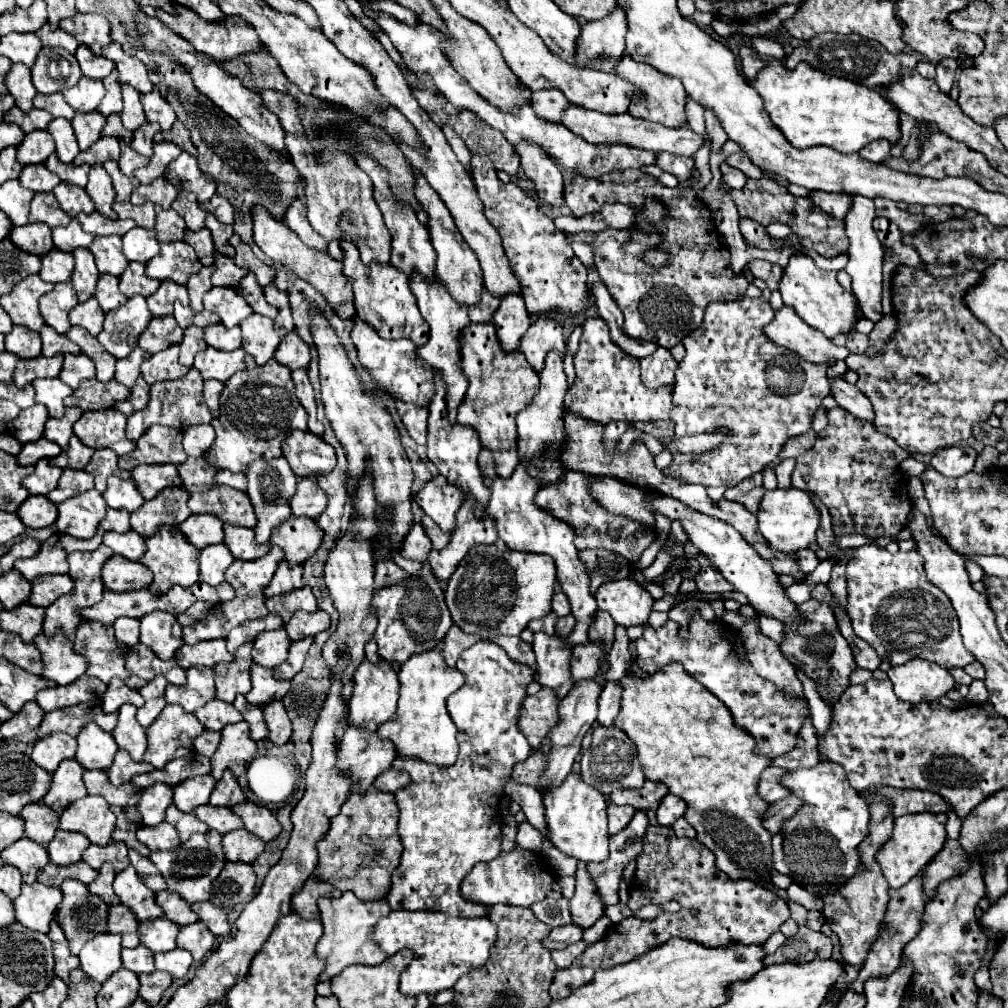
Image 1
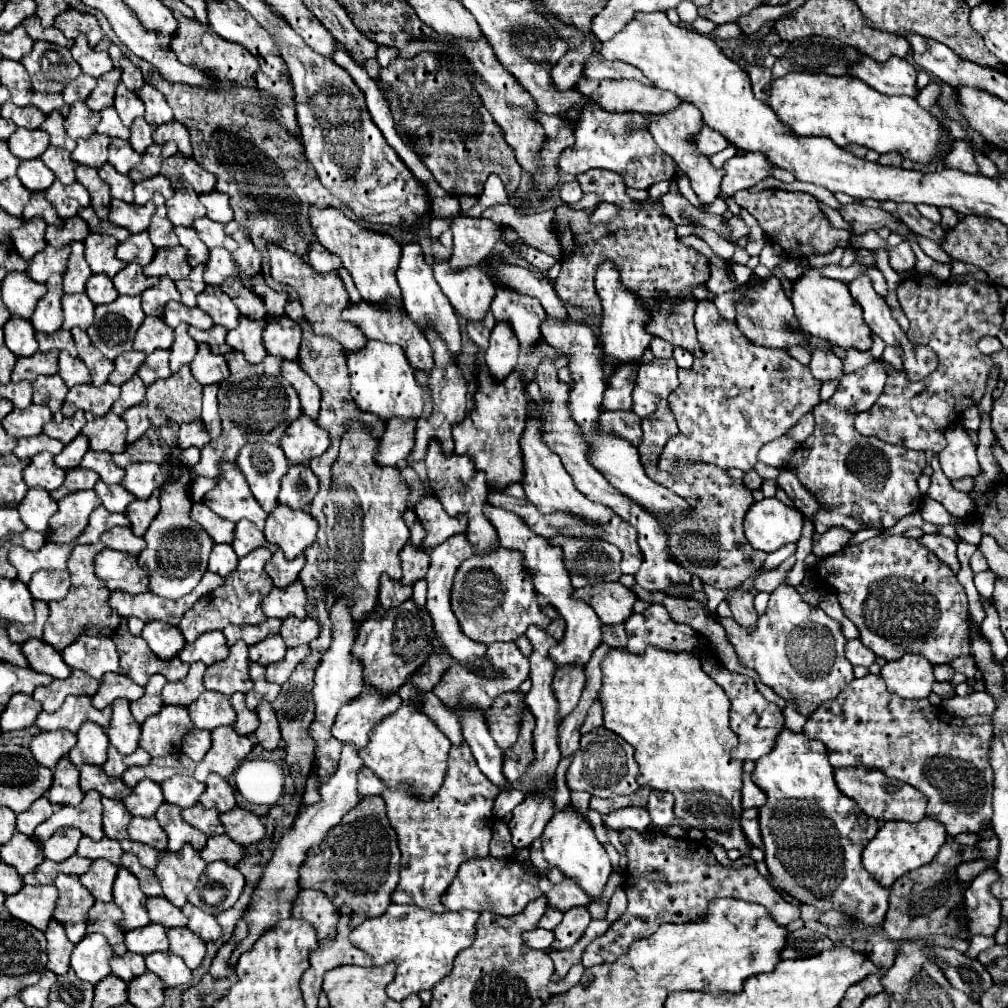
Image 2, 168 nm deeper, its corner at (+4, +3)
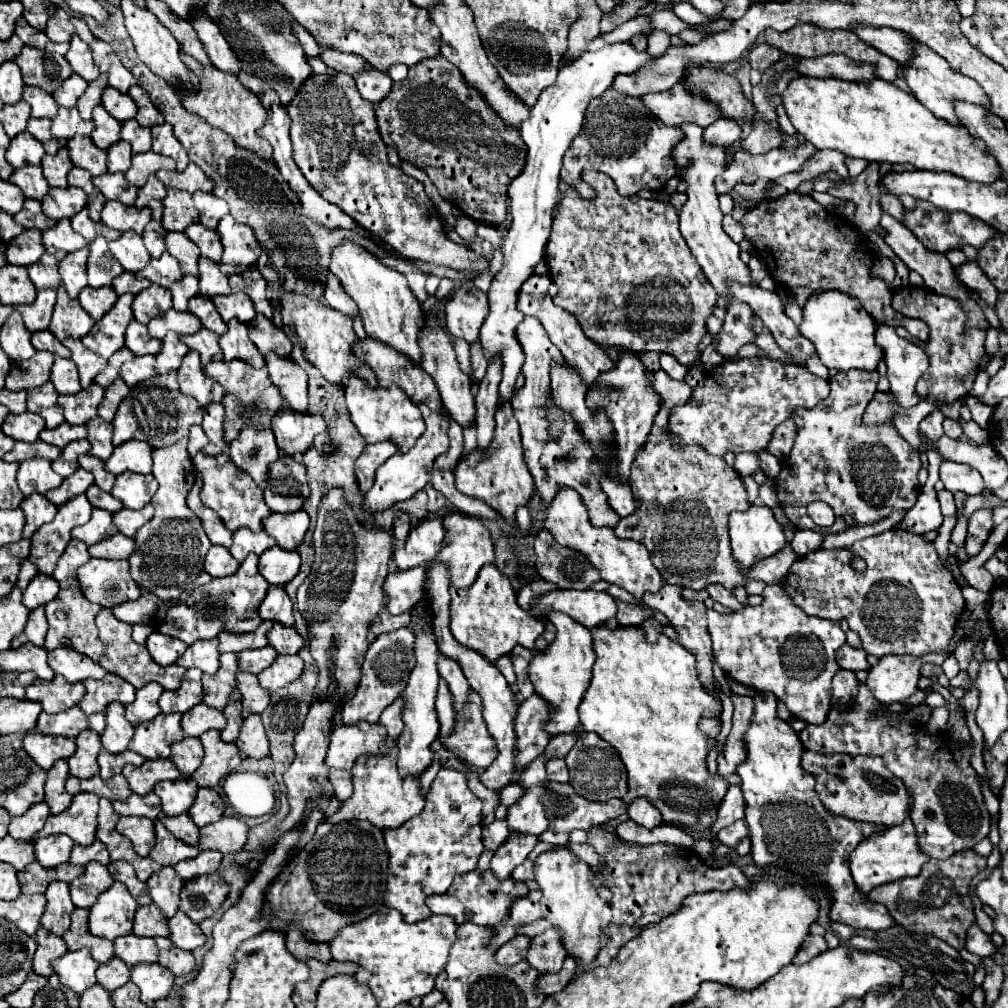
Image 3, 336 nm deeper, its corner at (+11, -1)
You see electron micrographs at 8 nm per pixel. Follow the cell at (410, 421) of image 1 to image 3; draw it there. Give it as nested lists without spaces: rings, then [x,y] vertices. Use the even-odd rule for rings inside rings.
[[[381,441],[381,443],[365,447],[365,451],[355,461],[355,475],[359,481],[361,493],[367,493],[371,489],[377,467],[383,465],[393,453],[397,453],[397,445],[393,441]]]

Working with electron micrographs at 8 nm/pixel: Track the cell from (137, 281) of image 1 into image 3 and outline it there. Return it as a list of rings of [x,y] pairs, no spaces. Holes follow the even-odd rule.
[[[125,271],[121,277],[117,277],[115,281],[113,281],[113,287],[115,287],[115,291],[117,291],[117,295],[123,295],[123,293],[133,293],[133,295],[137,295],[137,293],[141,293],[147,285],[151,285],[149,281],[145,281],[145,279],[137,279],[133,273],[129,273],[129,271]]]

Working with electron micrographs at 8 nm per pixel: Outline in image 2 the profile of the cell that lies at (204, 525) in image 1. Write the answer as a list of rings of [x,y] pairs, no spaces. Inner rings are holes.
[[[194,503],[192,519],[198,521],[210,533],[214,543],[232,543],[234,541],[236,523],[216,517],[216,513],[212,513],[204,503]]]

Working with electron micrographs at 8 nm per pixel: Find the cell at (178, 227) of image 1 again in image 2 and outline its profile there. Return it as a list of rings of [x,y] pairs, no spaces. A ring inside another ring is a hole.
[[[160,193],[154,195],[154,201],[158,205],[158,211],[154,213],[152,217],[152,223],[148,227],[148,235],[150,235],[150,241],[156,249],[164,249],[164,247],[170,247],[170,245],[176,245],[178,239],[174,235],[174,225],[168,221],[166,217],[166,207],[164,207],[164,197]]]

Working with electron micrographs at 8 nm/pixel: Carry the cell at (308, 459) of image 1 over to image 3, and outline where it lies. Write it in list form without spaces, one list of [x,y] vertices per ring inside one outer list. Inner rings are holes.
[[[283,409],[273,417],[271,429],[281,453],[299,459],[313,445],[313,439],[325,431],[325,421],[321,415]]]

